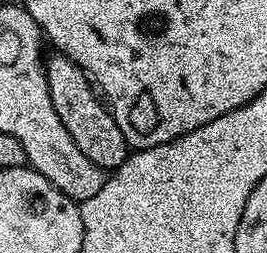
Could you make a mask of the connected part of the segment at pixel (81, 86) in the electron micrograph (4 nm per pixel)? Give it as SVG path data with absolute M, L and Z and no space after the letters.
M59 53L49 54L44 68L46 81L50 85L50 101L54 101L54 113L58 113L58 121L66 125L66 133L74 137L74 145L78 145L78 149L82 149L94 165L105 169L121 167L130 154L128 142L126 137L122 137L122 129L118 129L115 117L89 75L70 61L70 57Z

